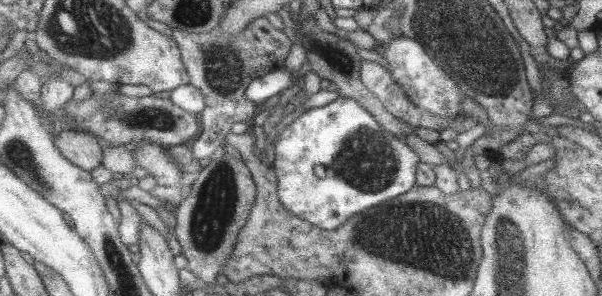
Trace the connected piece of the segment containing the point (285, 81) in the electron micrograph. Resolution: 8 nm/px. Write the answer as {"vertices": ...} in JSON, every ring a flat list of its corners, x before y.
{"vertices":[[276,68,273,72,253,80,246,90,246,96,253,103,263,104,275,94,279,94,281,90,283,92,291,88,291,80,293,80,293,74,289,70]]}

